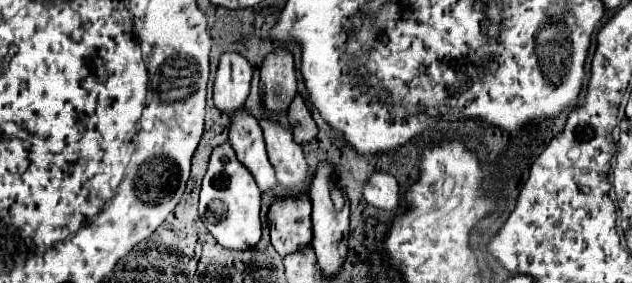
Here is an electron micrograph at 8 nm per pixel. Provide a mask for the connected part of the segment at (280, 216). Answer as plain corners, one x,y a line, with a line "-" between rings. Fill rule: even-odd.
308,197
286,199
272,205
272,245
280,257
310,247
312,241
312,205

